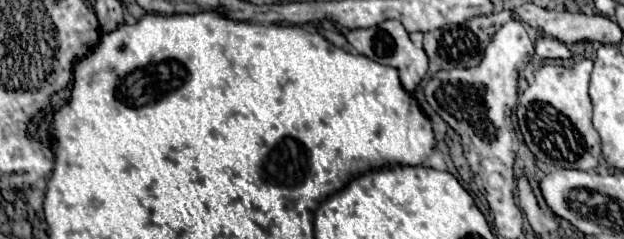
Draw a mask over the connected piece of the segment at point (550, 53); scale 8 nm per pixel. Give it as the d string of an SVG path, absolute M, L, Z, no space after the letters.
M539 36L535 40L535 54L539 58L569 58L571 56L567 46L551 36Z

